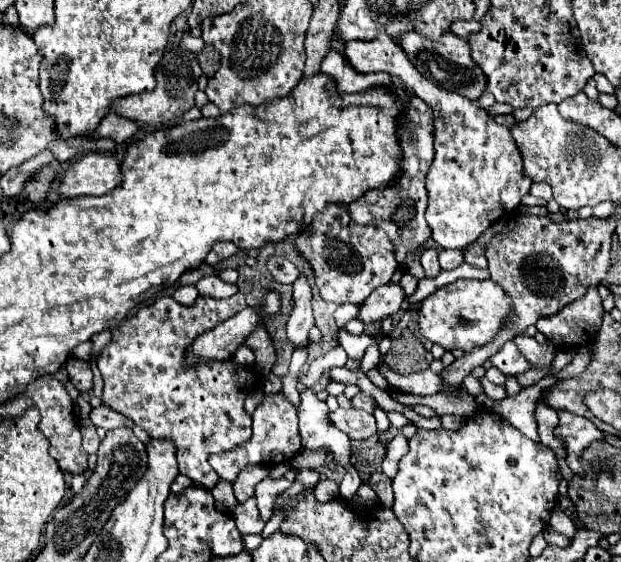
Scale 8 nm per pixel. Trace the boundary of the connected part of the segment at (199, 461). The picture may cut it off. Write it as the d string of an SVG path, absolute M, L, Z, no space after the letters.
M235 294L231 298L205 298L199 296L191 306L183 306L175 302L171 296L157 298L151 304L145 304L139 308L139 312L131 318L127 318L119 328L113 330L113 338L109 346L105 346L97 356L97 368L103 376L105 390L103 390L103 402L123 414L125 418L133 420L133 424L141 426L151 438L169 438L177 444L177 462L179 472L197 484L211 490L219 476L207 462L211 454L223 454L229 450L239 448L251 438L251 416L245 412L243 402L245 396L259 388L261 374L241 374L241 370L229 370L237 368L233 362L211 362L211 364L197 364L187 366L187 348L195 336L215 328L219 322L235 316L239 310L243 310L245 296Z

